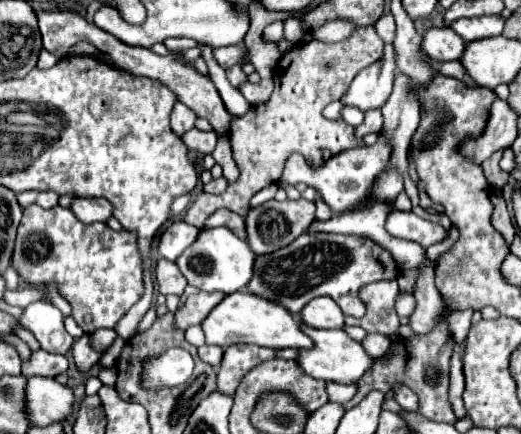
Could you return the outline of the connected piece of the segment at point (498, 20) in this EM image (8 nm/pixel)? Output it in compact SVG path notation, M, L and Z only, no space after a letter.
M480 16L480 18L460 18L452 26L466 42L474 42L480 38L490 38L490 36L500 36L504 28L504 18L502 16Z

